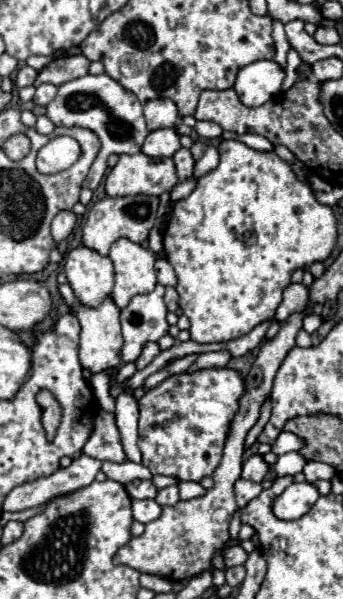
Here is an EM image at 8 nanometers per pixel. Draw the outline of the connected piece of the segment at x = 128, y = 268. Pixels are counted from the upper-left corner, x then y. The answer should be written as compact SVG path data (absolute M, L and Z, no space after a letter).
M120 239L112 245L108 257L112 259L116 273L112 301L118 309L124 309L134 295L150 293L156 287L156 255L146 247Z

